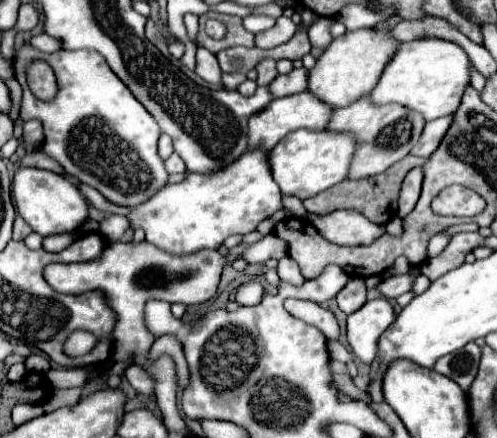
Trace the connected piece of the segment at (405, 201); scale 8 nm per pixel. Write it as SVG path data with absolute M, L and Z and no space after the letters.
M413 168L401 186L401 196L399 196L399 218L405 218L417 204L419 194L421 194L421 182L423 182L423 170L421 168Z

